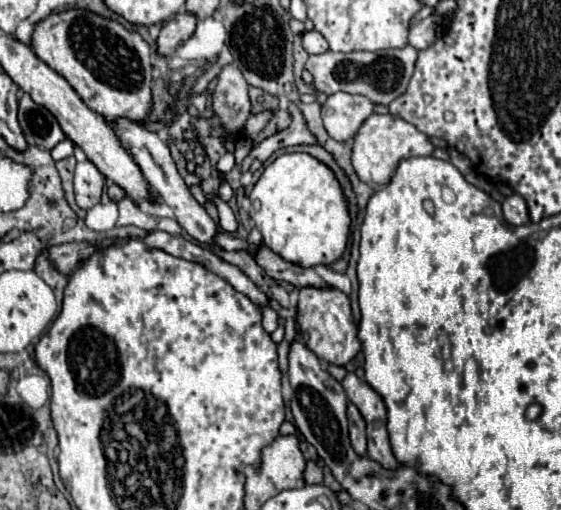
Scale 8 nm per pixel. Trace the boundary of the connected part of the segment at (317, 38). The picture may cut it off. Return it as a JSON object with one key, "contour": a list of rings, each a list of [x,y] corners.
{"contour":[[[316,29],[302,33],[302,47],[306,53],[324,53],[328,49],[328,41]]]}

